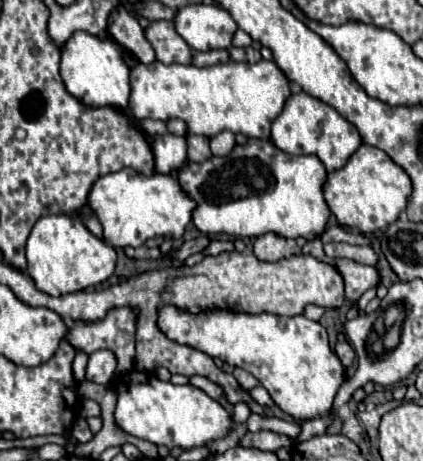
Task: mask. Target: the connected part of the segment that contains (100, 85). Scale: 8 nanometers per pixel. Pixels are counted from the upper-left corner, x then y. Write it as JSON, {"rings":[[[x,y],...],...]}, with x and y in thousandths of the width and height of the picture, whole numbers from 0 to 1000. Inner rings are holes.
{"rings":[[[201,67],[177,72],[144,106],[144,167],[168,206],[191,215],[201,228],[243,232],[262,228],[277,236],[300,232],[305,215],[305,150],[291,132],[291,102],[258,85],[239,89]]]}

